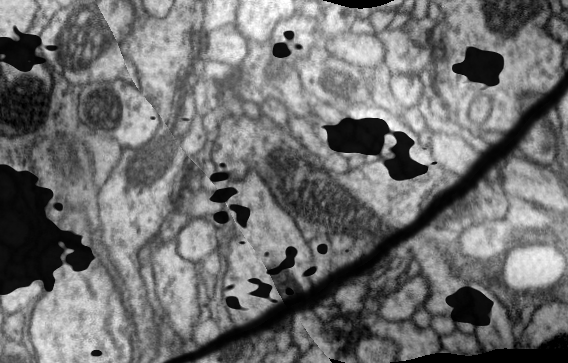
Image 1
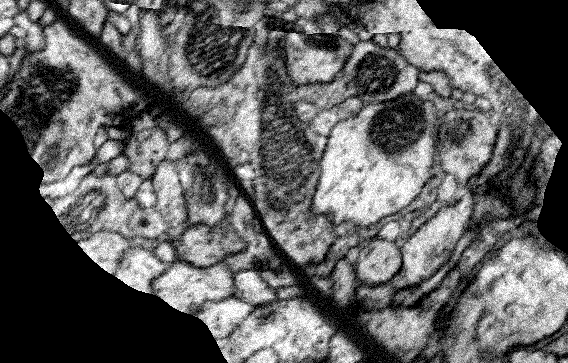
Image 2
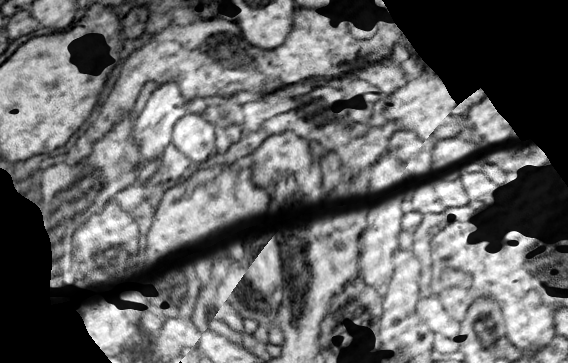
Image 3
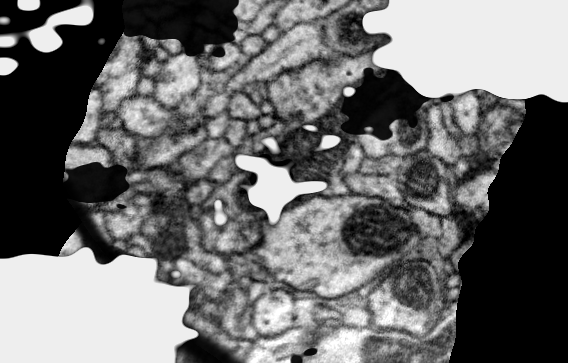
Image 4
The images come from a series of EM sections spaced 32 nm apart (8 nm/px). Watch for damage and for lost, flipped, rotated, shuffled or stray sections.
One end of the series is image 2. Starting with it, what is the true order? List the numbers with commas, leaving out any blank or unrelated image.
2, 1, 3, 4

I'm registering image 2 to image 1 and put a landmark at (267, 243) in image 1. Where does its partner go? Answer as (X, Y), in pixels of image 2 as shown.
(358, 163)

